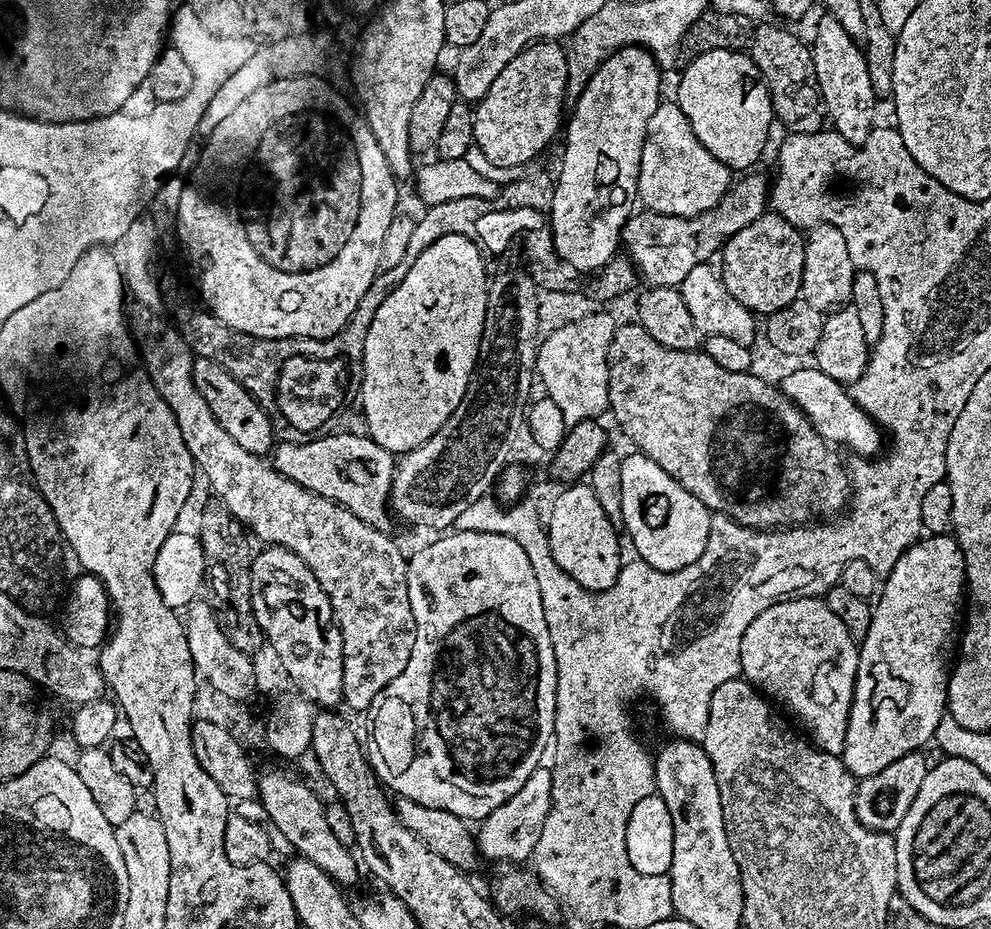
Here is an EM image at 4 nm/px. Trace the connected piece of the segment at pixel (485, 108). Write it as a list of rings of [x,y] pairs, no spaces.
[[[541,42],[538,44],[531,44],[530,47],[525,48],[522,54],[518,54],[518,58],[514,58],[506,66],[506,70],[502,70],[502,74],[498,74],[498,78],[494,78],[494,82],[490,86],[490,90],[484,95],[483,100],[479,101],[474,108],[474,138],[476,139],[475,147],[482,150],[482,154],[486,154],[486,158],[490,158],[490,162],[494,162],[494,166],[499,168],[520,168],[528,164],[552,139],[556,136],[556,131],[561,131],[562,122],[560,126],[560,115],[564,112],[564,91],[568,88],[568,64],[570,68],[570,56],[560,49],[561,45],[556,42]]]

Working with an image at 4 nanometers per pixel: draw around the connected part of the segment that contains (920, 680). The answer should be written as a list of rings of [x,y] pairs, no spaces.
[[[925,535],[923,538],[917,540],[916,543],[911,544],[902,554],[902,558],[898,558],[894,570],[886,577],[882,587],[879,589],[878,599],[875,601],[872,609],[870,630],[858,648],[860,661],[858,662],[858,670],[856,671],[856,685],[854,686],[854,694],[852,695],[852,709],[850,710],[850,718],[846,726],[846,742],[844,743],[844,754],[842,757],[844,765],[848,768],[850,775],[863,778],[870,774],[878,774],[878,770],[886,770],[886,766],[898,762],[898,758],[923,749],[925,747],[923,744],[927,740],[929,743],[935,737],[936,727],[946,715],[946,705],[948,702],[946,673],[953,663],[954,653],[958,648],[958,621],[961,619],[962,605],[965,603],[965,600],[966,581],[964,578],[964,555],[955,535]]]

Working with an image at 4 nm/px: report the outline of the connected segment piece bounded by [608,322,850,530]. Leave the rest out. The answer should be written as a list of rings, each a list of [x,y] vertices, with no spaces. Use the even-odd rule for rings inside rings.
[[[638,322],[622,324],[617,327],[608,351],[610,416],[620,423],[621,430],[636,443],[635,447],[639,451],[654,462],[658,462],[658,466],[662,466],[662,470],[666,470],[670,478],[674,478],[683,488],[690,490],[690,494],[694,494],[694,498],[702,501],[713,514],[729,516],[730,519],[737,520],[739,524],[744,524],[747,528],[779,530],[807,525],[813,518],[832,518],[843,513],[850,500],[850,472],[847,467],[844,469],[840,465],[840,456],[836,453],[839,451],[833,450],[828,441],[821,438],[818,430],[814,430],[814,426],[806,418],[806,414],[802,414],[800,407],[784,393],[783,387],[776,385],[775,388],[774,385],[767,384],[762,377],[756,375],[755,371],[725,370],[723,366],[718,366],[718,362],[714,362],[714,358],[710,358],[702,350],[694,352],[670,350],[662,346],[662,342],[654,342],[654,338],[650,338],[650,334],[646,334],[646,330]]]

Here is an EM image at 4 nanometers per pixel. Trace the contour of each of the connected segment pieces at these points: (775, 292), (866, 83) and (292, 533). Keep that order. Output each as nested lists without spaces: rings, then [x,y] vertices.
[[[765,214],[750,222],[750,226],[742,226],[742,230],[731,236],[722,249],[726,290],[730,290],[730,294],[734,294],[734,298],[753,314],[777,312],[782,306],[790,306],[790,302],[802,296],[804,241],[801,229],[778,214]]]
[[[829,14],[822,16],[816,24],[816,37],[810,40],[814,74],[818,78],[820,92],[824,95],[826,116],[831,127],[839,136],[859,146],[866,142],[877,123],[878,97],[874,86],[870,86],[870,70],[866,70],[863,47],[842,28],[838,18]]]
[[[136,310],[130,316],[130,331],[138,353],[138,359],[145,372],[148,373],[154,390],[170,406],[174,414],[174,422],[178,422],[178,430],[182,430],[182,442],[186,442],[186,450],[190,450],[193,462],[196,463],[199,475],[208,479],[217,501],[223,504],[238,522],[253,537],[256,536],[268,546],[279,546],[290,549],[312,572],[312,577],[322,586],[322,590],[330,598],[336,622],[344,642],[344,699],[356,712],[367,713],[376,703],[380,691],[394,678],[406,670],[406,662],[410,662],[410,654],[414,650],[416,623],[410,610],[410,594],[408,593],[408,560],[400,553],[400,548],[387,535],[387,531],[370,526],[358,518],[345,504],[326,498],[317,492],[298,486],[290,478],[286,478],[271,463],[267,464],[264,456],[250,454],[243,446],[238,446],[226,430],[214,418],[210,410],[210,402],[198,394],[198,386],[194,382],[194,357],[190,346],[182,338],[179,327],[175,323],[163,320],[152,310]]]

